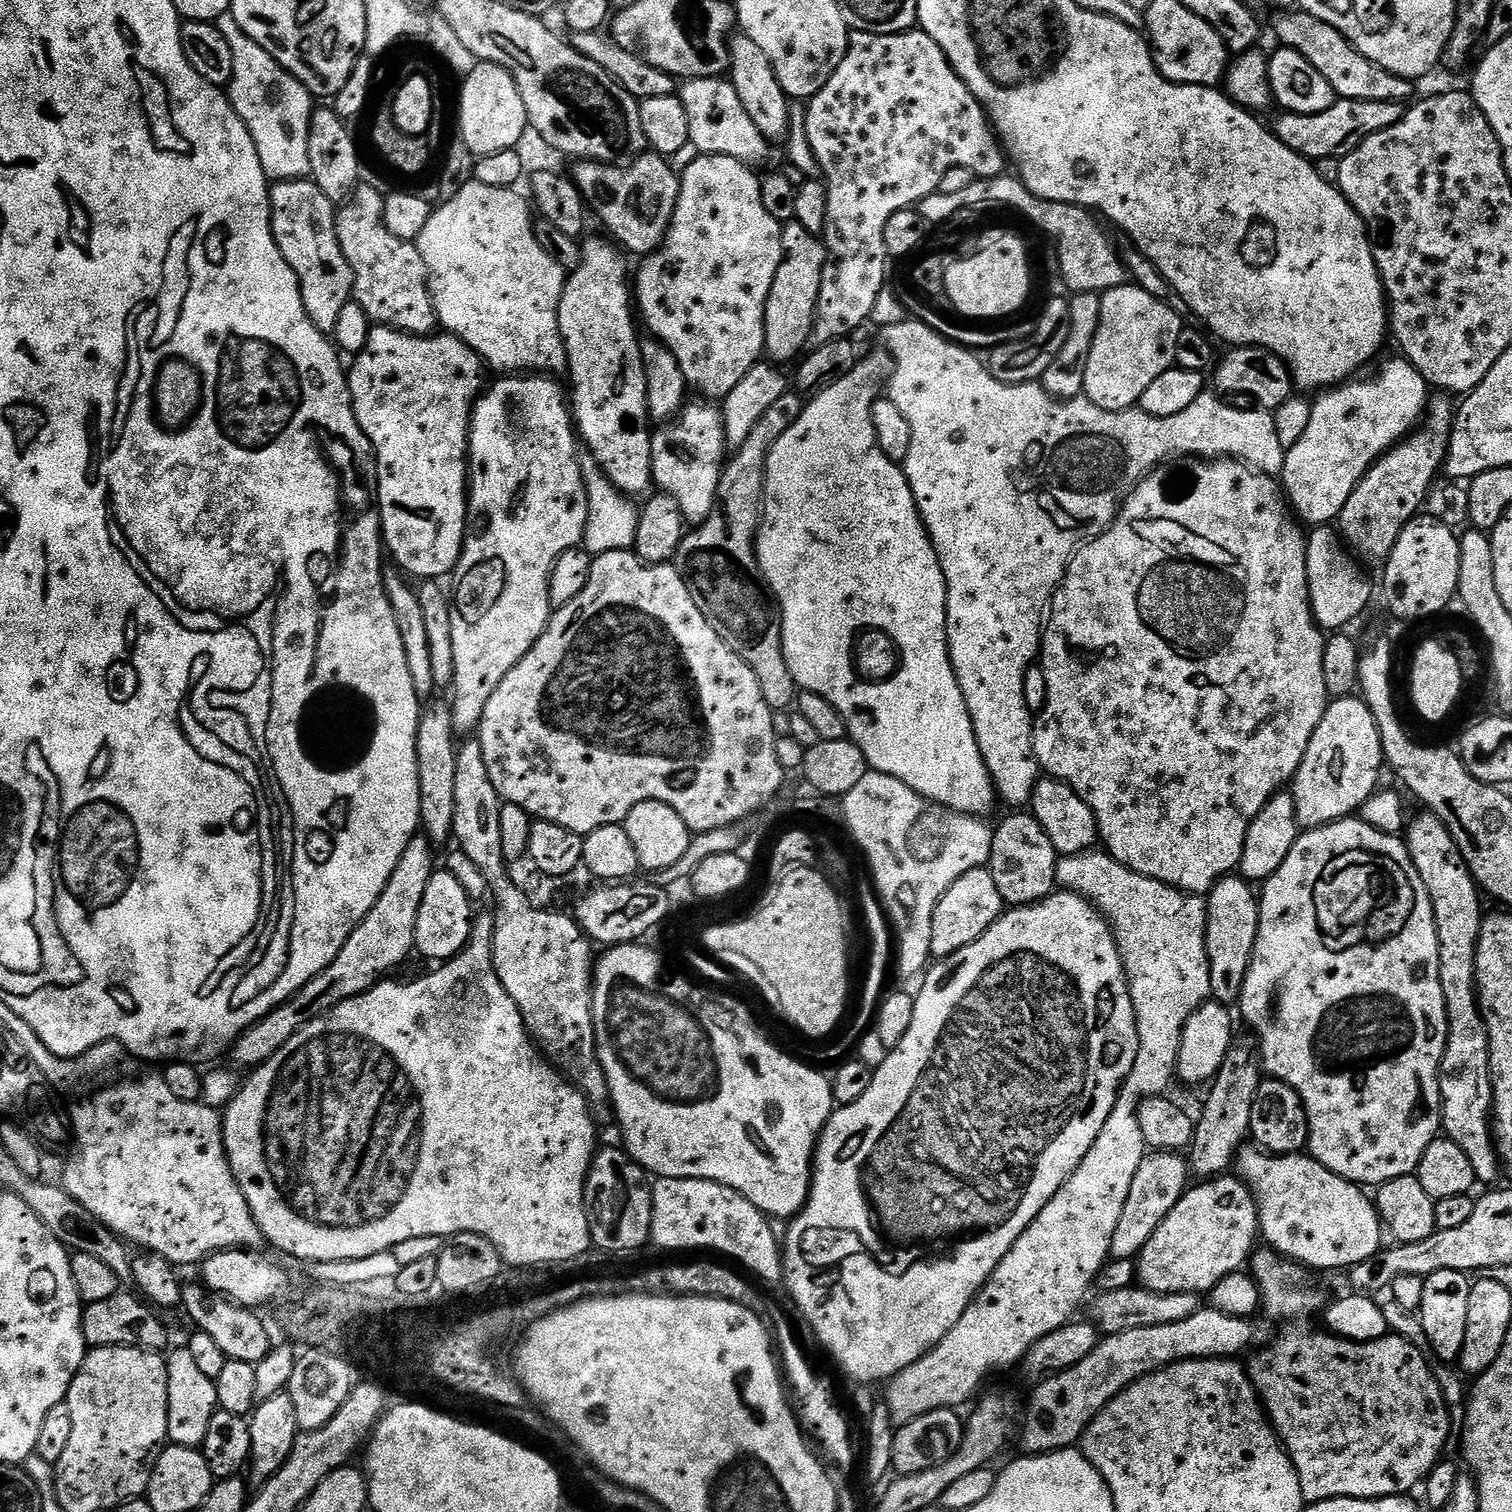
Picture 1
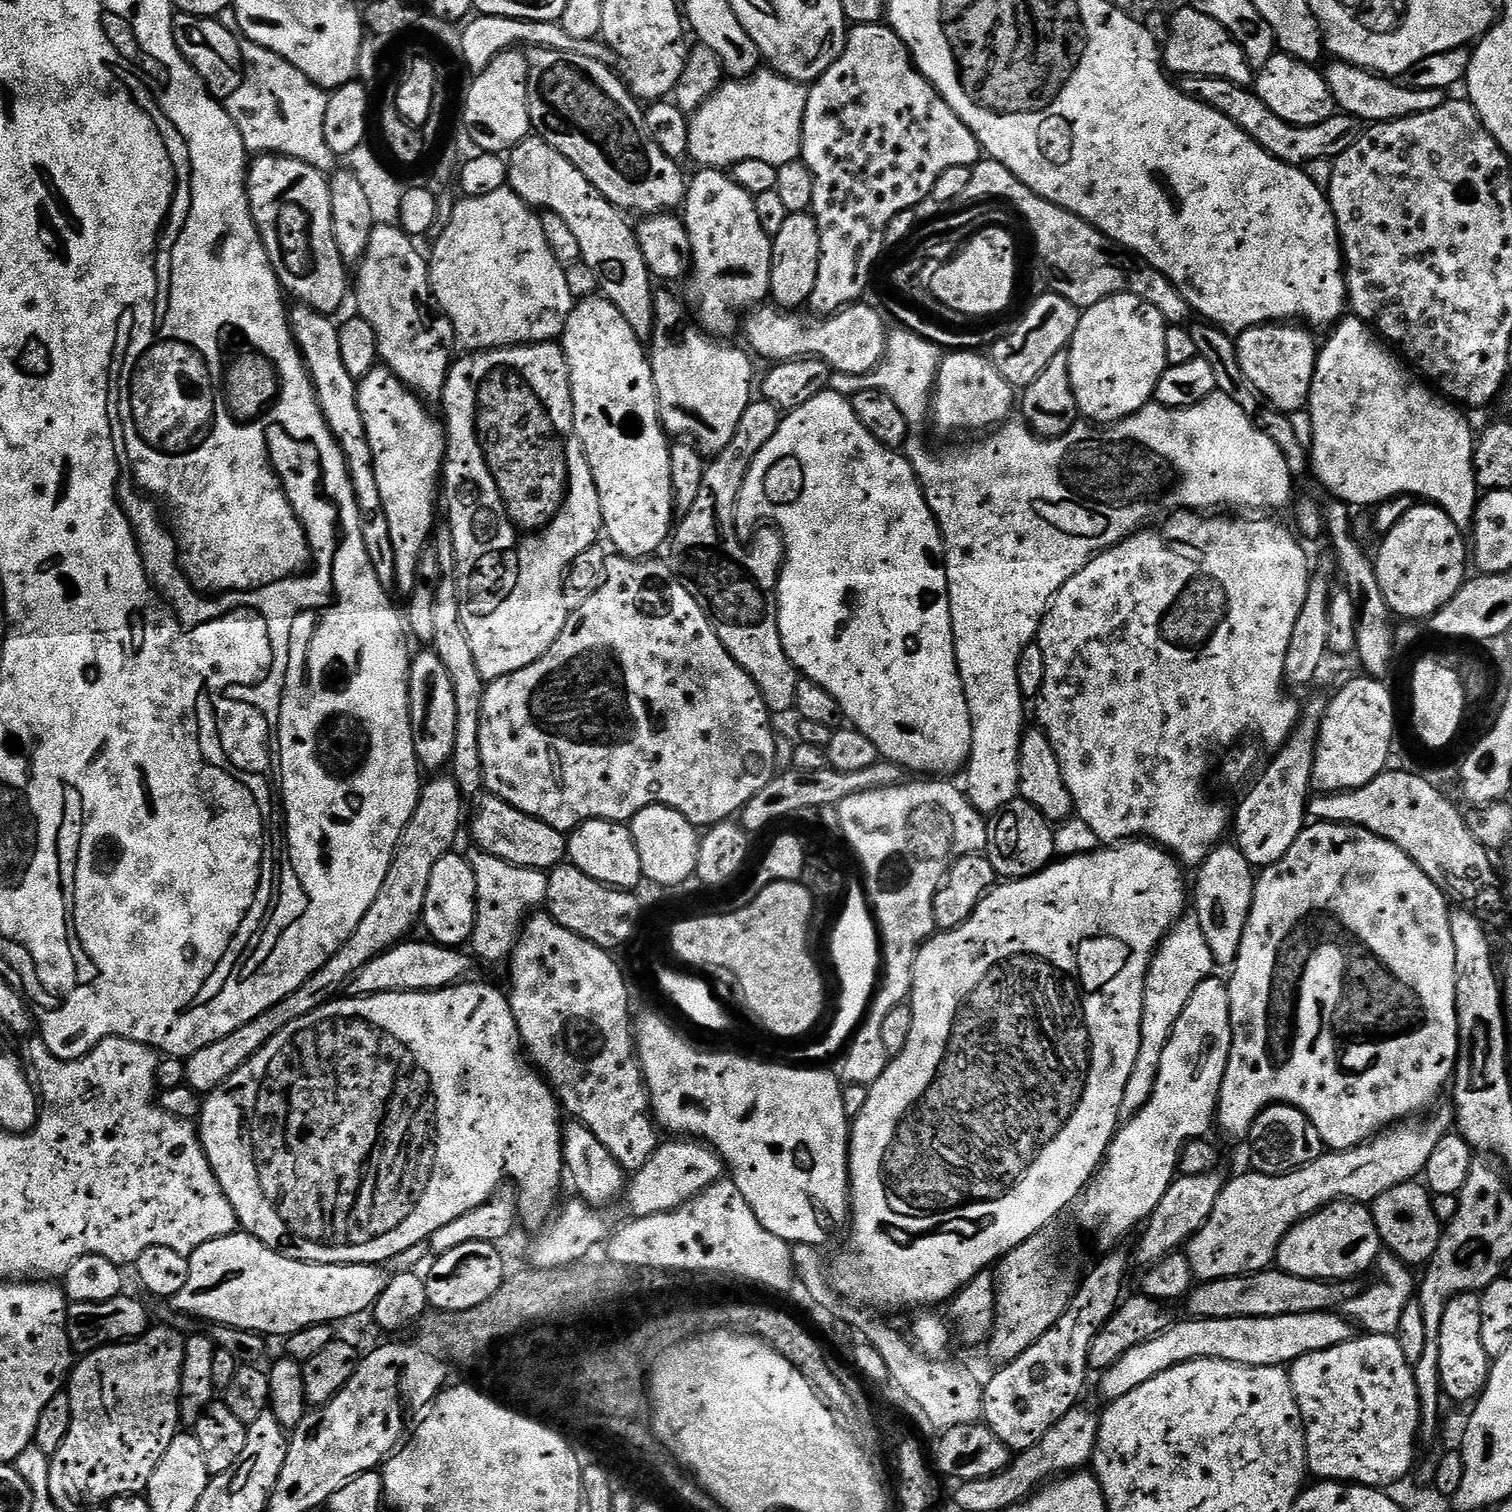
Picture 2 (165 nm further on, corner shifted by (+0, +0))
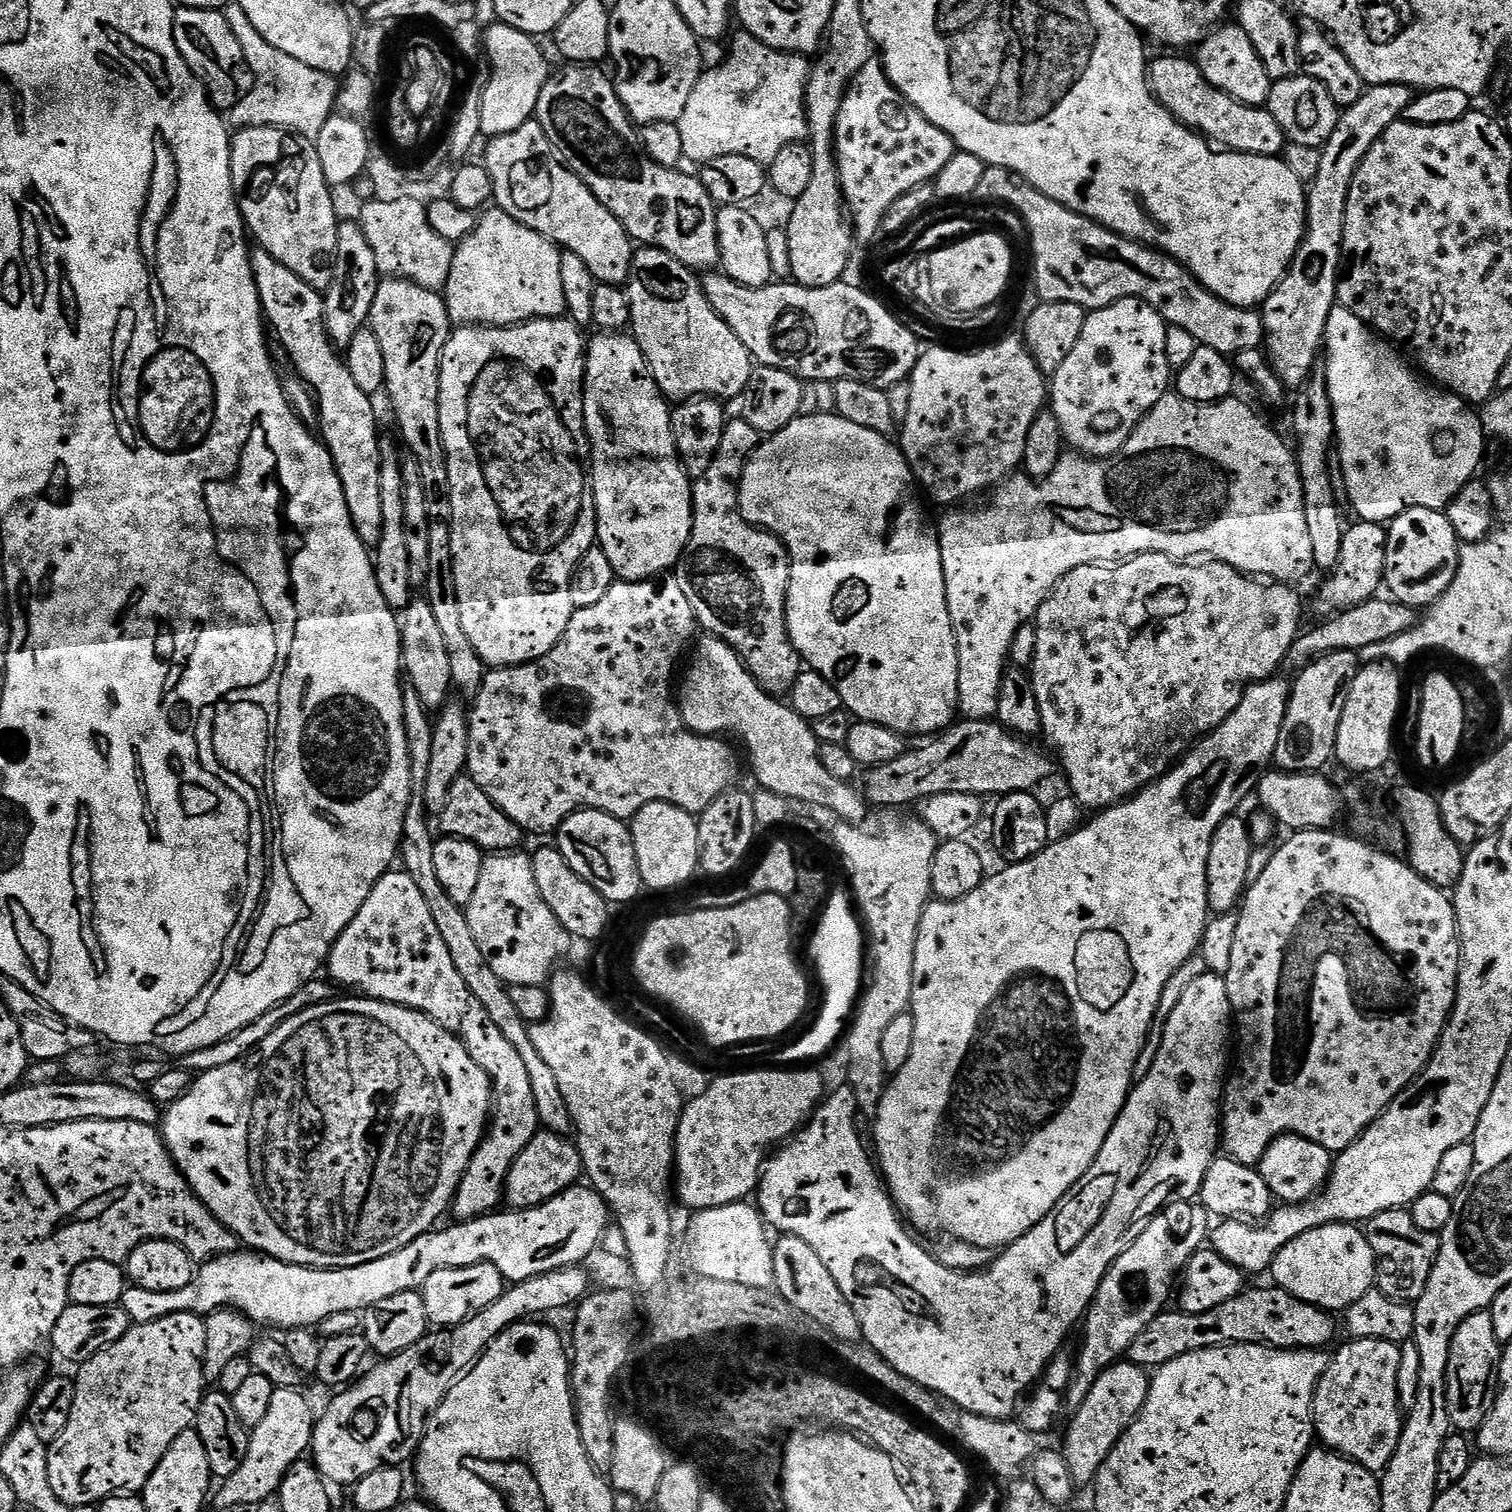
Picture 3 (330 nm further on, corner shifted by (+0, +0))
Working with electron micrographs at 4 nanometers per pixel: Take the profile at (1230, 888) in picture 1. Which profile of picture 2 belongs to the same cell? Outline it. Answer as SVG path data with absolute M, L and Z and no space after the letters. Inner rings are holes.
M1224 842L1212 849L1195 876L1194 915L1202 926L1202 934L1206 934L1206 946L1210 946L1210 954L1217 965L1231 966L1236 963L1242 934L1252 909L1257 881L1252 863L1240 853L1235 843Z

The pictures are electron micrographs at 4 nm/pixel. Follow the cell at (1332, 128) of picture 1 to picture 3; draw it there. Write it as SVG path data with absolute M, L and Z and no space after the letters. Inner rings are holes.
M1180 54L1164 55L1168 56L1155 57L1149 63L1148 82L1156 100L1166 106L1177 121L1229 151L1274 157L1283 153L1286 147L1284 131L1267 107L1254 108L1240 103L1213 87L1193 59L1182 58Z

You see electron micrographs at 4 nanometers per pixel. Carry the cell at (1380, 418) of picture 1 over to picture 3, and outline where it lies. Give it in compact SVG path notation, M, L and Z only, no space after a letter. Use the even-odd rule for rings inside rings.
M1337 306L1330 310L1330 318L1326 322L1326 330L1324 331L1322 352L1326 360L1328 356L1328 365L1323 365L1322 370L1328 379L1328 393L1334 410L1334 426L1336 427L1334 448L1340 457L1340 465L1344 475L1344 492L1346 497L1348 496L1349 502L1352 503L1353 510L1357 512L1355 515L1366 522L1387 525L1410 507L1447 509L1448 503L1458 494L1458 490L1462 490L1462 486L1470 483L1479 473L1476 471L1479 470L1480 459L1484 456L1486 433L1483 426L1480 425L1479 415L1473 411L1468 401L1462 400L1459 396L1437 386L1435 383L1421 378L1415 371L1412 373L1408 369L1409 361L1387 339L1381 338L1368 325L1363 324L1357 316L1350 314L1350 310L1345 308Z

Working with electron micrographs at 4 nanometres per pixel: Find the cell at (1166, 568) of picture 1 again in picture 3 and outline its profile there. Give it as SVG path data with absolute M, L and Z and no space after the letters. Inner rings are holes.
M1143 552L1141 556L1133 556L1123 562L1117 563L1115 566L1105 566L1103 564L1091 564L1090 566L1078 566L1074 570L1070 570L1070 574L1066 574L1058 582L1058 586L1048 595L1046 602L1042 602L1042 606L1036 612L1034 625L1037 630L1037 649L1034 650L1033 662L1030 667L1030 675L1032 685L1034 686L1034 694L1038 698L1038 710L1042 714L1042 732L1050 743L1056 747L1055 755L1058 757L1058 764L1064 767L1064 772L1068 775L1068 784L1071 795L1075 796L1079 804L1083 804L1088 810L1103 810L1112 807L1113 804L1120 803L1121 800L1127 800L1129 796L1135 796L1142 788L1147 788L1150 784L1155 784L1160 777L1167 774L1169 768L1173 767L1183 757L1189 746L1195 745L1197 741L1214 731L1218 726L1222 726L1222 722L1226 722L1226 718L1230 718L1230 714L1234 714L1234 710L1242 702L1244 697L1244 689L1249 684L1263 682L1269 678L1275 677L1281 671L1287 652L1290 650L1293 642L1301 631L1300 627L1300 596L1296 593L1295 587L1282 584L1279 582L1261 582L1259 579L1251 576L1245 576L1243 572L1239 572L1237 568L1232 568L1229 564L1221 564L1219 562L1177 562L1175 559L1160 556L1156 552Z

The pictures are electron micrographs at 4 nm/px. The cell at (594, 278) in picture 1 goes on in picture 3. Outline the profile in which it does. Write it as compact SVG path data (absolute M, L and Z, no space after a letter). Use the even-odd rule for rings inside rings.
M604 332L587 341L586 355L584 358L584 419L583 431L588 431L586 444L592 447L592 464L590 460L590 483L592 497L596 507L596 539L598 547L604 551L606 558L610 558L610 566L614 566L617 577L621 580L654 580L661 574L668 574L680 563L684 547L688 544L690 530L692 529L692 486L693 481L684 471L680 457L676 454L676 443L672 433L672 413L669 401L660 391L658 382L638 346L638 342L631 335L620 332Z

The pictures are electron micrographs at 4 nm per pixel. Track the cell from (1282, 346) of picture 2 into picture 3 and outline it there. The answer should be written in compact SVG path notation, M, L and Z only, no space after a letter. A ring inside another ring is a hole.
M1378 83L1365 87L1362 98L1358 98L1354 106L1341 111L1334 134L1330 134L1320 149L1320 169L1306 188L1308 227L1304 241L1298 246L1288 271L1262 305L1262 348L1269 366L1285 389L1303 388L1317 367L1316 359L1322 356L1326 322L1330 318L1330 310L1338 304L1336 284L1340 281L1340 265L1344 255L1346 198L1350 194L1350 182L1354 182L1354 174L1362 158L1370 154L1370 146L1382 138L1391 124L1403 117L1413 99L1413 89L1406 84Z

